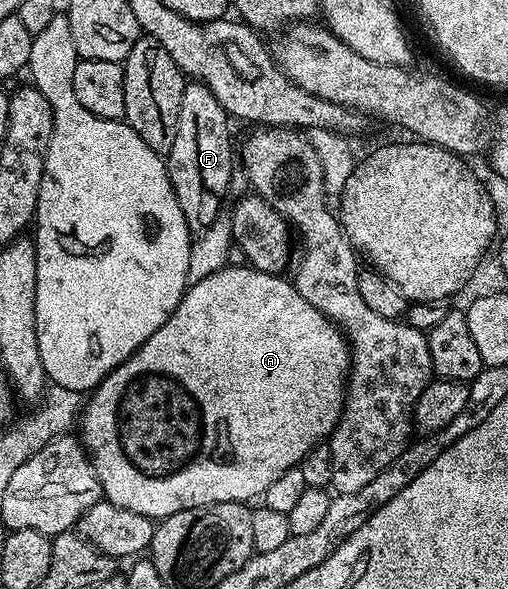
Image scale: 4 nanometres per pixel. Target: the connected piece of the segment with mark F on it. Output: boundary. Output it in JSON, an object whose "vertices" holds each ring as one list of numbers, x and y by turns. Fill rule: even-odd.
{"vertices":[[196,81,186,82,183,101,179,101,179,125,167,156,167,166,173,192,190,232,204,231,222,214,221,202,233,179,233,163,235,167,235,143,233,147,229,123,230,115,219,101,215,101,211,89]]}

